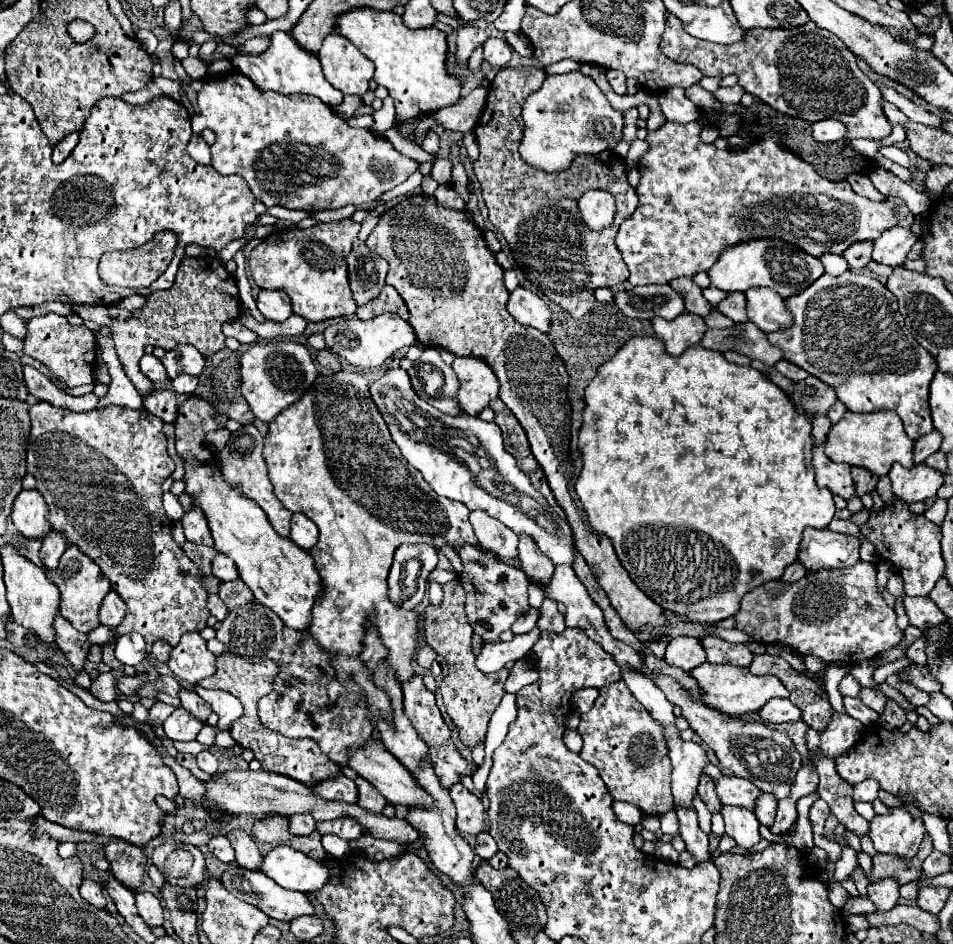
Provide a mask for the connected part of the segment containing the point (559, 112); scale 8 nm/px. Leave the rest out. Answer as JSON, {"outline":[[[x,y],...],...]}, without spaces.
{"outline":[[[579,71],[549,75],[541,89],[525,99],[521,115],[525,131],[519,153],[525,163],[547,173],[569,169],[577,155],[595,155],[605,149],[615,149],[621,141],[621,113],[609,105],[595,81]]]}

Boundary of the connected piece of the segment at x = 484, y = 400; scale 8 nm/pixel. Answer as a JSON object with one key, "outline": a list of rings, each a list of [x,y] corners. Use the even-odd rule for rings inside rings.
{"outline":[[[455,357],[453,365],[451,365],[461,381],[459,387],[459,403],[465,409],[465,413],[469,415],[479,415],[483,407],[487,407],[493,399],[499,397],[499,381],[493,373],[493,369],[481,359],[481,357]]]}

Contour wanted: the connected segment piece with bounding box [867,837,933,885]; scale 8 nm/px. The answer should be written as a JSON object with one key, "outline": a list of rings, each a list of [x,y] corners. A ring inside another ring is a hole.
{"outline":[[[925,837],[919,847],[919,855],[913,861],[901,861],[899,857],[893,857],[893,855],[875,855],[873,869],[867,879],[869,879],[869,883],[875,883],[879,879],[893,879],[899,885],[911,883],[919,877],[919,869],[931,851],[933,851],[931,837]]]}

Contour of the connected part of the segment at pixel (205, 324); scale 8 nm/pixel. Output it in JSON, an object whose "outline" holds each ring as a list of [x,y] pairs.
{"outline":[[[183,257],[172,288],[151,293],[147,296],[147,303],[139,311],[135,311],[131,319],[113,321],[113,325],[109,327],[123,371],[131,379],[135,389],[143,395],[155,389],[153,383],[139,369],[139,359],[143,357],[145,345],[171,347],[189,343],[197,347],[203,357],[209,357],[225,347],[221,325],[225,321],[235,321],[239,313],[241,303],[237,283],[231,273],[227,273],[223,261],[219,261],[217,257]]]}

